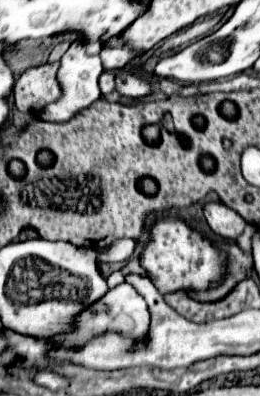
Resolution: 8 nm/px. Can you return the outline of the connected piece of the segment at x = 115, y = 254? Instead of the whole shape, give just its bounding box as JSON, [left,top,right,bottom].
[98,239,136,263]

